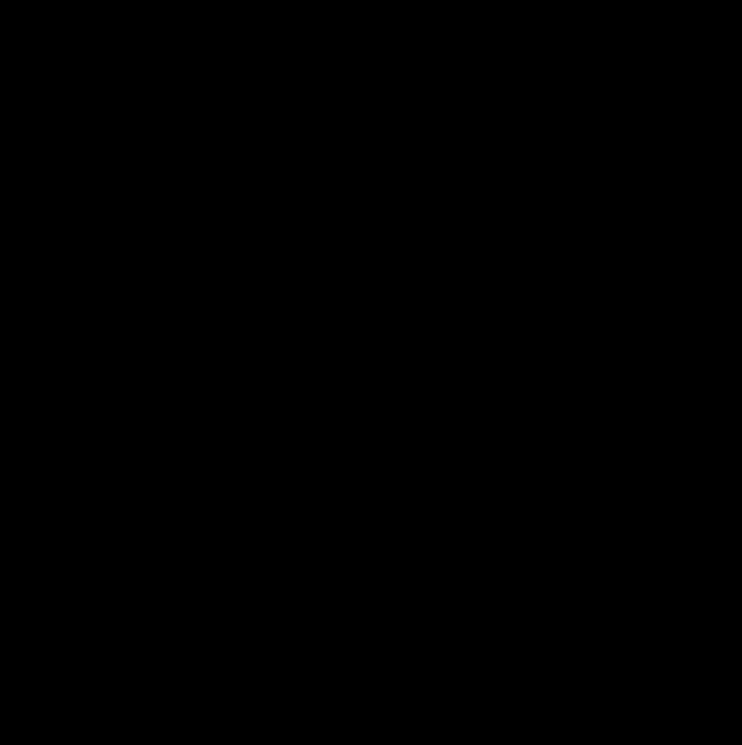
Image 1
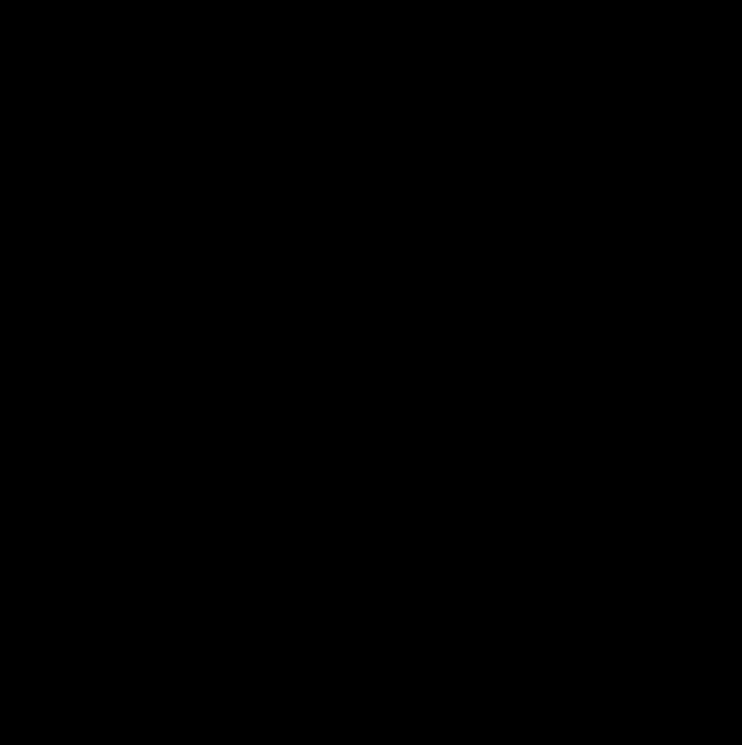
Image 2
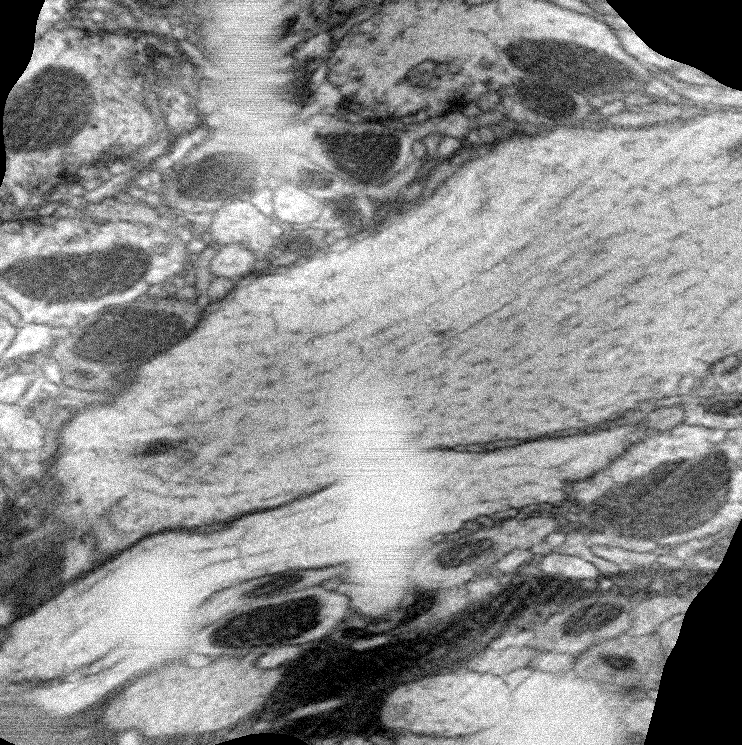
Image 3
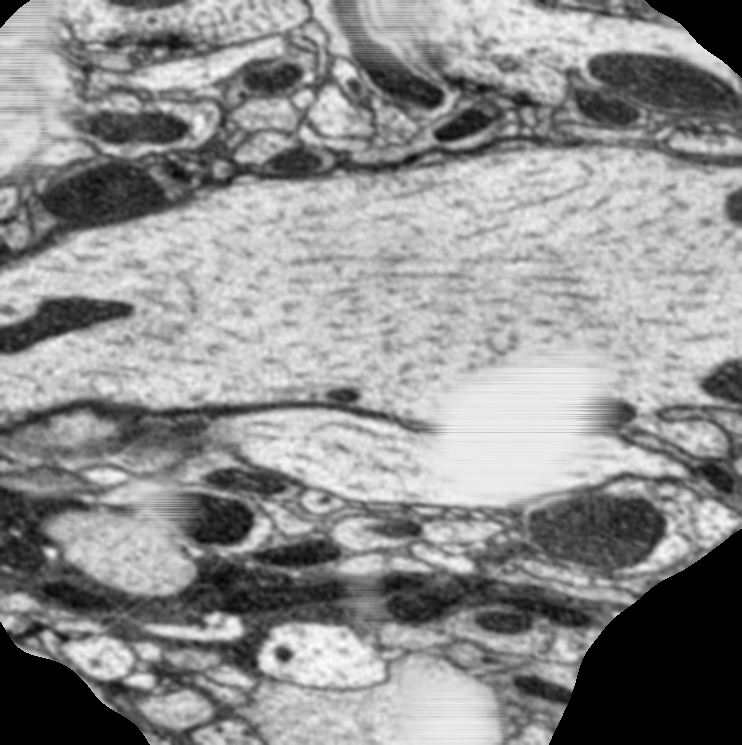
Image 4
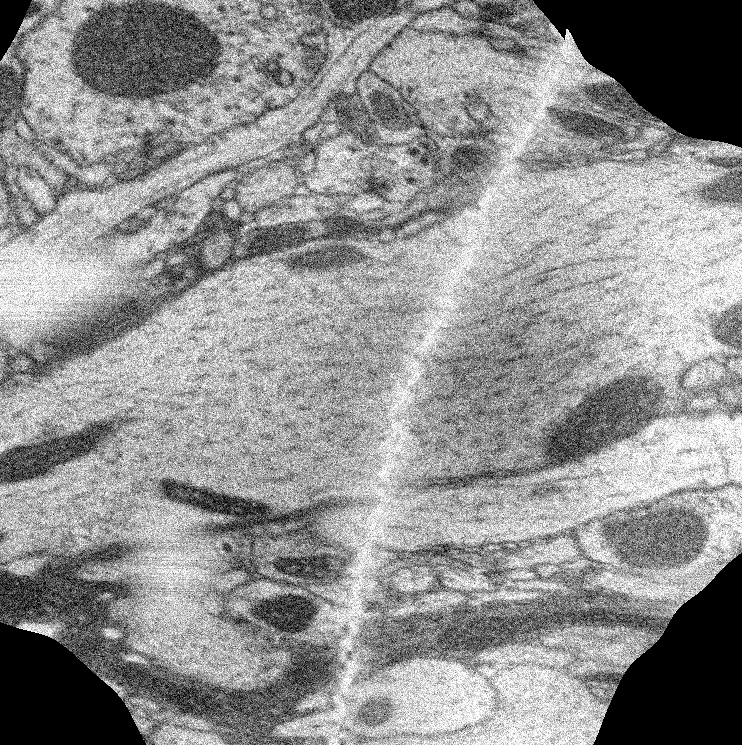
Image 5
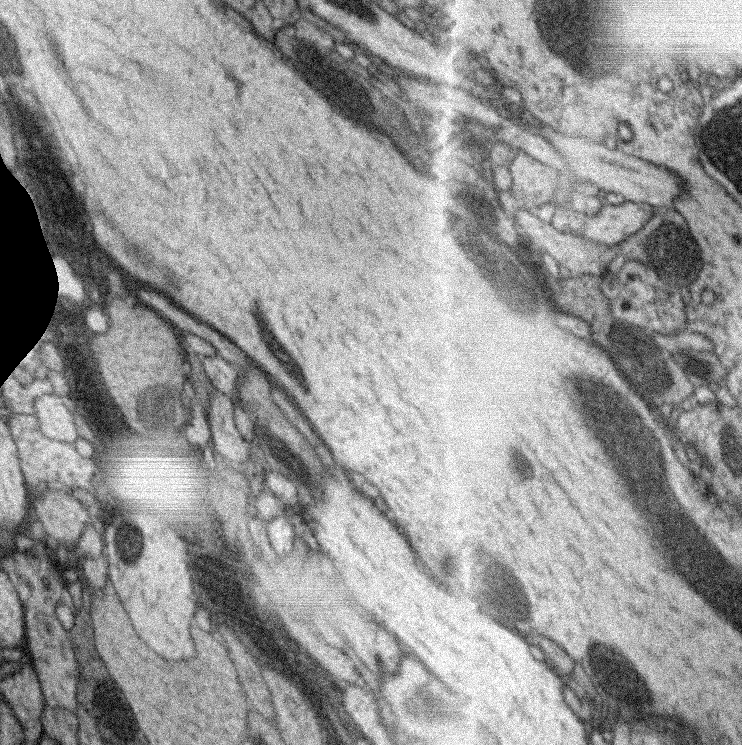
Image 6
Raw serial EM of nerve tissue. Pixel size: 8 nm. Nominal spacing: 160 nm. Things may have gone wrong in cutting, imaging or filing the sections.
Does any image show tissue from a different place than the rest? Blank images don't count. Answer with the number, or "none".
none

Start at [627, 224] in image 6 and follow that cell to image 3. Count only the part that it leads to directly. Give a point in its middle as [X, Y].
[294, 204]

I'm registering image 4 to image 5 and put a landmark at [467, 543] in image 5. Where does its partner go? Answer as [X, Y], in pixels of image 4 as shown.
[440, 501]

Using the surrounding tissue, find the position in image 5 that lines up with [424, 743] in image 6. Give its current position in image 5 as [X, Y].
[702, 555]

